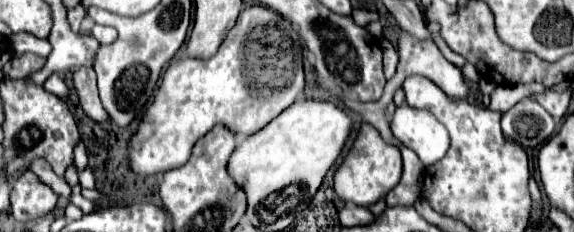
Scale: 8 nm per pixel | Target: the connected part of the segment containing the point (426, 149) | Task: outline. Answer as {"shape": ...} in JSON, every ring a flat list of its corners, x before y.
{"shape":[[411,106,395,110,391,130,397,140,411,148,425,166,439,162,449,150,449,134,433,114]]}

